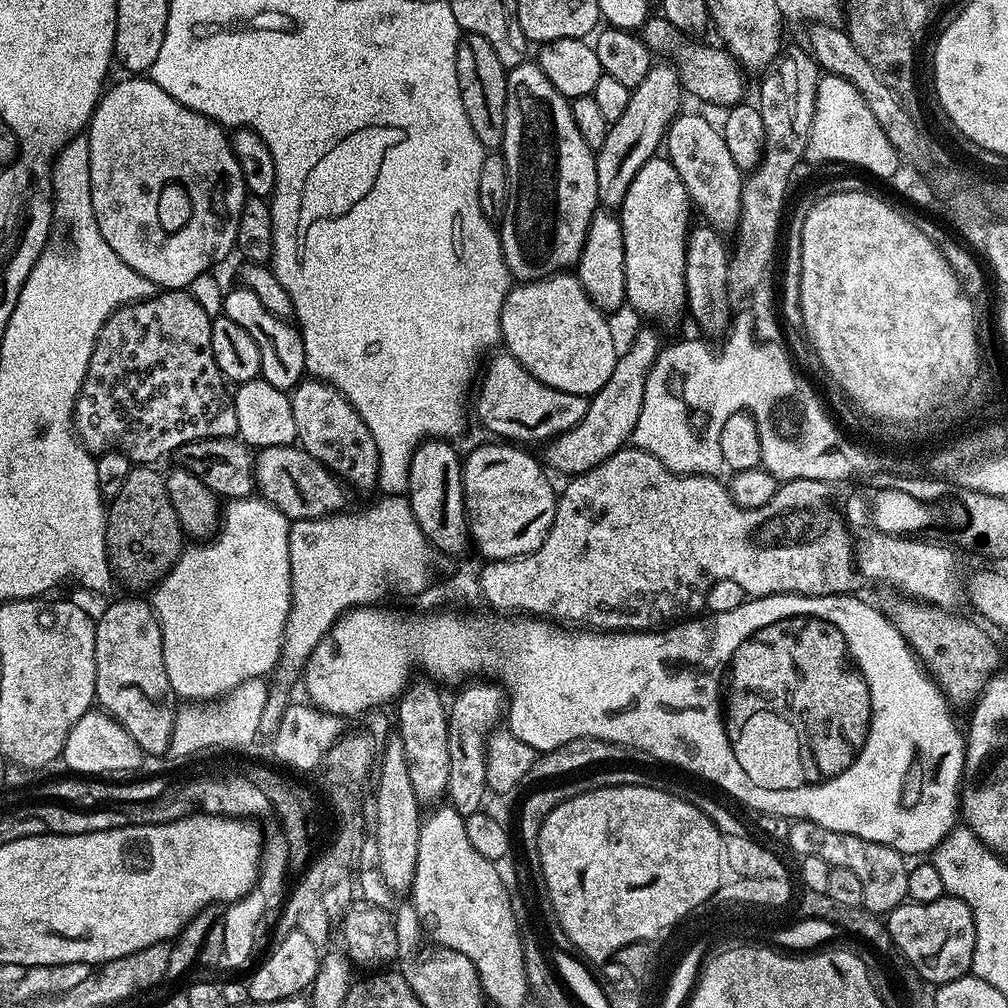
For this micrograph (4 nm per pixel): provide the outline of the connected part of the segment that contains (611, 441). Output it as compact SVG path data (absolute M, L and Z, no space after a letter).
M644 328L633 338L632 345L625 352L623 349L619 353L614 374L606 378L606 386L602 386L602 390L591 396L582 422L555 437L547 445L549 448L545 450L543 459L546 464L548 459L547 467L553 473L565 472L565 477L568 478L581 476L583 472L589 472L631 441L638 414L642 414L642 398L646 390L648 371L652 368L661 347L662 341L650 329Z

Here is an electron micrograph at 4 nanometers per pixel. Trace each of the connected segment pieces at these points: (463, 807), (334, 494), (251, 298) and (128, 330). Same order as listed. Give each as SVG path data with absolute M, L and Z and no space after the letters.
M476 686L468 688L456 701L451 701L448 713L448 745L450 746L450 782L448 783L447 803L458 815L467 817L481 811L483 792L488 790L486 782L485 737L480 737L480 728L486 727L502 712L502 692L499 687Z
M291 444L270 446L255 453L254 488L265 502L273 504L292 522L327 516L345 507L343 506L345 489L341 481L328 469L323 468L309 452Z
M241 286L234 288L233 292L230 290L224 292L223 315L238 322L238 326L242 326L242 330L246 330L246 334L250 334L254 342L258 342L258 354L262 354L262 366L260 367L262 379L270 382L270 386L275 388L295 389L306 372L304 343L299 331L285 317L275 316L268 310L252 290Z
M164 290L155 296L143 300L129 302L116 309L96 335L96 345L89 358L89 366L81 382L80 392L77 394L75 408L72 411L71 427L74 429L76 440L83 445L85 451L91 454L103 454L114 451L127 456L129 461L140 466L148 466L152 460L160 460L164 455L175 453L184 444L195 444L198 440L226 440L237 435L236 406L230 392L227 392L226 381L220 375L218 366L214 362L214 350L210 346L210 330L213 317L206 314L206 310L188 290Z

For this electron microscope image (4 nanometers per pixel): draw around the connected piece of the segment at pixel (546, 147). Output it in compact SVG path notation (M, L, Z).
M525 62L516 68L507 69L508 93L506 94L506 122L504 123L504 146L502 155L508 167L508 201L504 216L498 222L500 234L500 245L504 261L508 267L509 277L516 282L531 282L534 280L545 280L548 276L567 273L575 269L576 263L580 261L582 248L586 242L588 227L592 222L592 215L598 211L598 178L596 177L596 158L594 149L586 146L582 134L578 134L578 126L574 126L574 114L569 97L562 95L552 85L550 78L542 74L539 63Z

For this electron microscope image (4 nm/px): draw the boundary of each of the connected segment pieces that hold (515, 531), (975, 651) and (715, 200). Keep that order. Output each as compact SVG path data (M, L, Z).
M508 442L492 443L496 444L484 444L462 460L464 515L468 518L470 540L489 561L529 556L542 546L554 522L558 492L552 489L549 473L539 459L536 461L530 453L516 448L520 446Z
M896 598L896 601L886 608L886 615L915 653L924 672L935 681L935 686L943 693L944 700L952 706L954 704L975 705L982 695L980 672L992 672L999 666L999 646L974 621L963 620L962 617L955 616L947 607L937 607L933 603L921 602L916 598Z
M677 115L669 125L666 135L667 159L672 161L678 178L688 191L688 198L705 216L707 227L721 234L735 233L741 220L744 181L742 169L730 158L730 146L726 146L723 131L716 128L704 116Z

